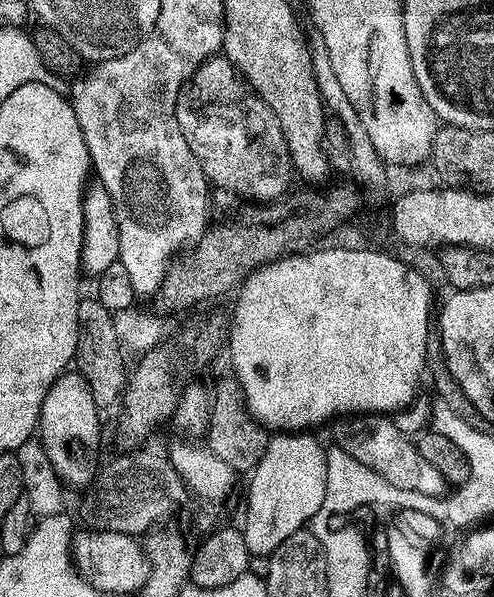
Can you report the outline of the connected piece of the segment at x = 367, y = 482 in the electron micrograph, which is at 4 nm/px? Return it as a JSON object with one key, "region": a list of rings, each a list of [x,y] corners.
{"region":[[[334,447],[326,450],[328,471],[325,472],[325,497],[320,510],[314,517],[314,524],[319,527],[326,526],[327,520],[333,516],[341,516],[342,513],[351,513],[354,509],[363,509],[366,505],[392,505],[392,510],[416,509],[422,514],[431,515],[442,523],[448,523],[455,517],[451,505],[446,496],[434,497],[433,495],[421,495],[417,491],[401,491],[401,487],[393,487],[393,483],[381,479],[377,471],[369,471],[365,463],[357,463],[353,455],[345,455],[345,451]]]}

